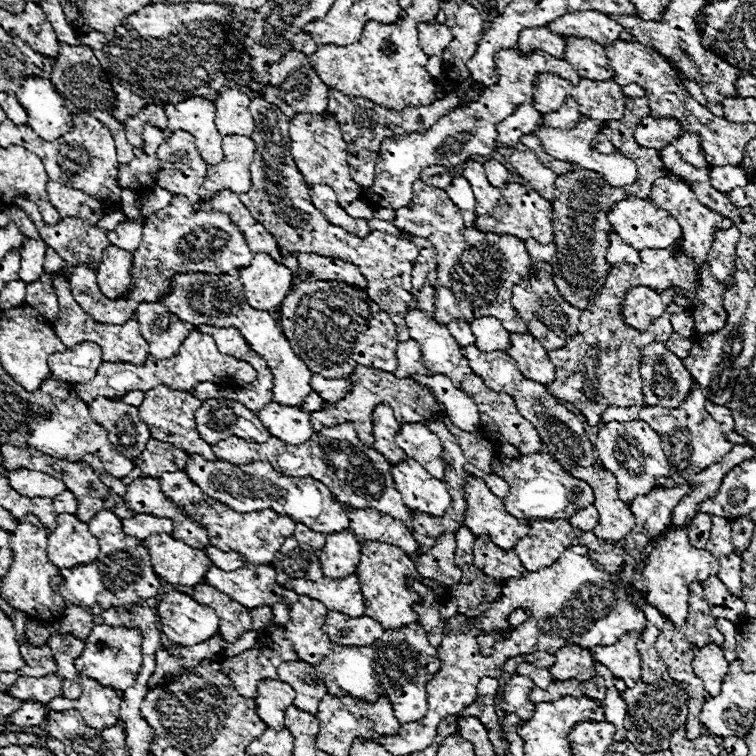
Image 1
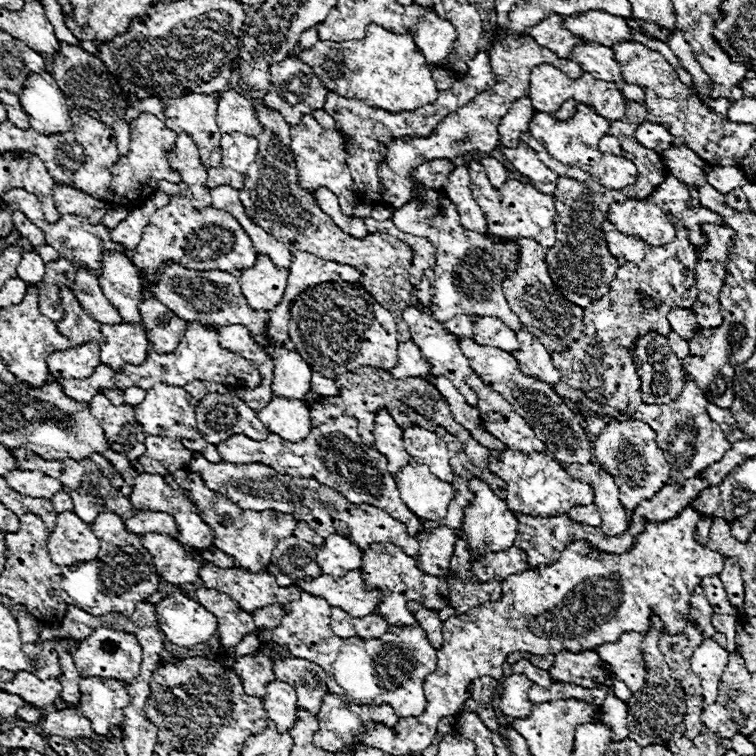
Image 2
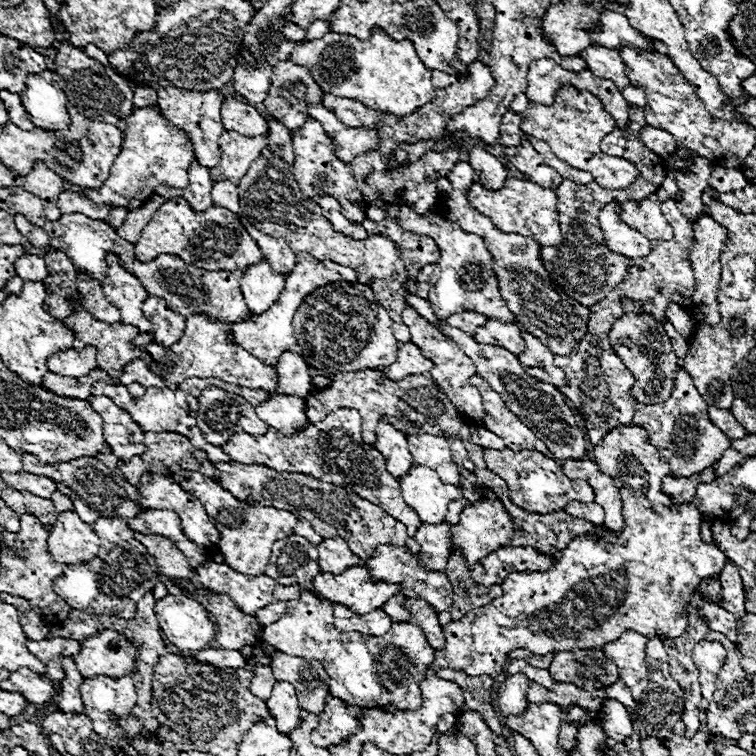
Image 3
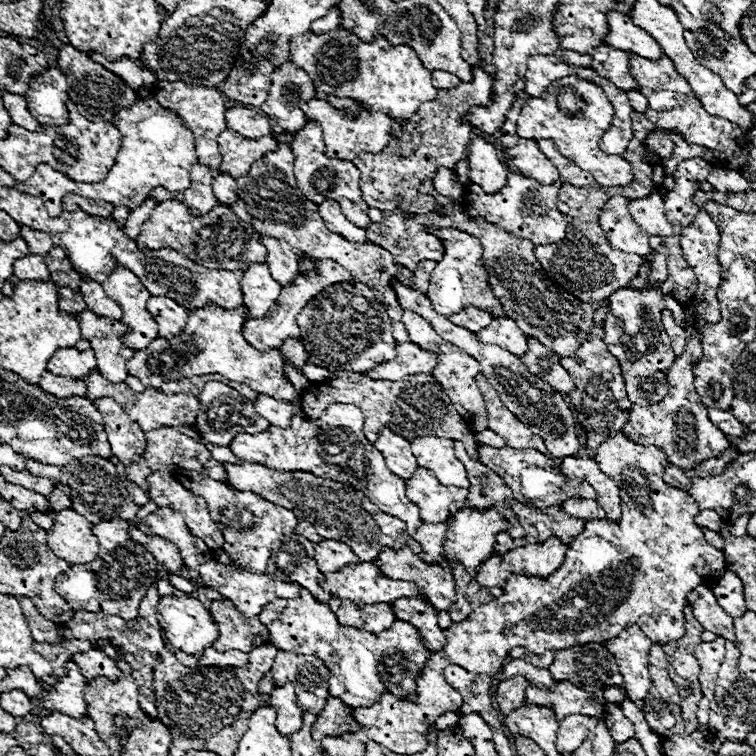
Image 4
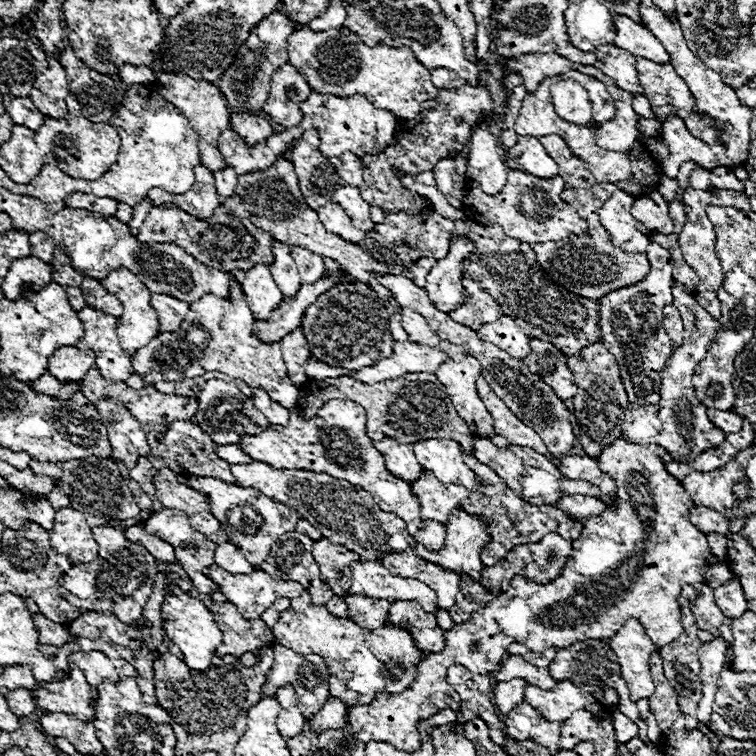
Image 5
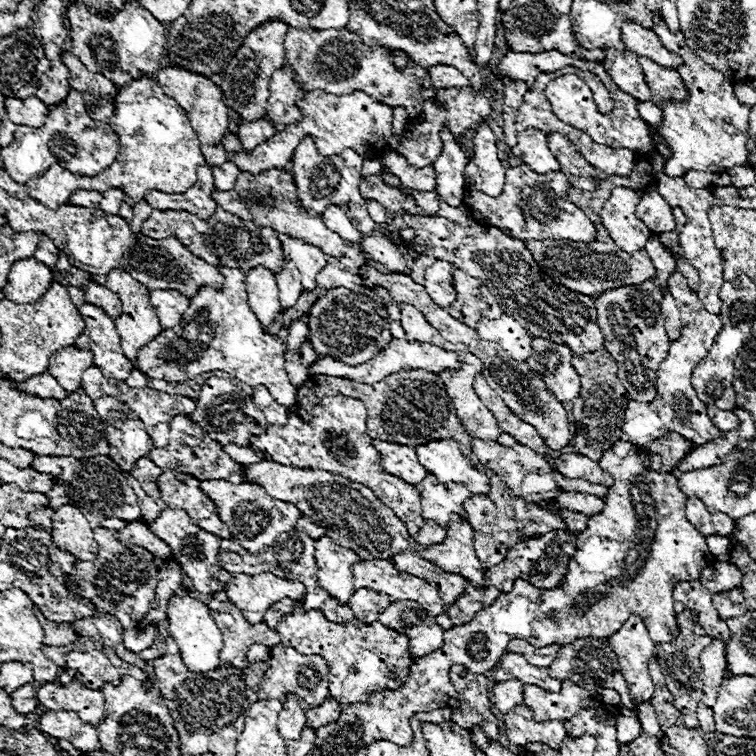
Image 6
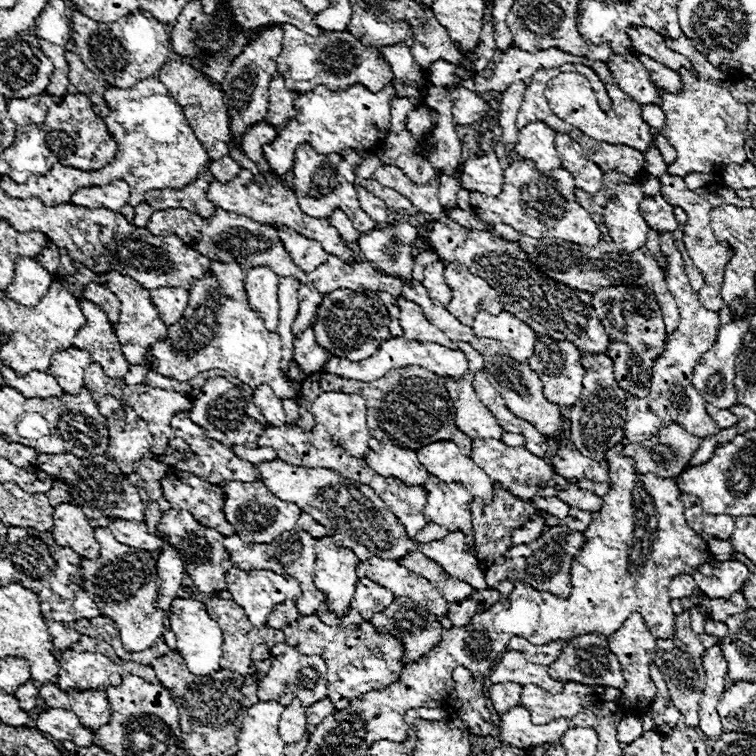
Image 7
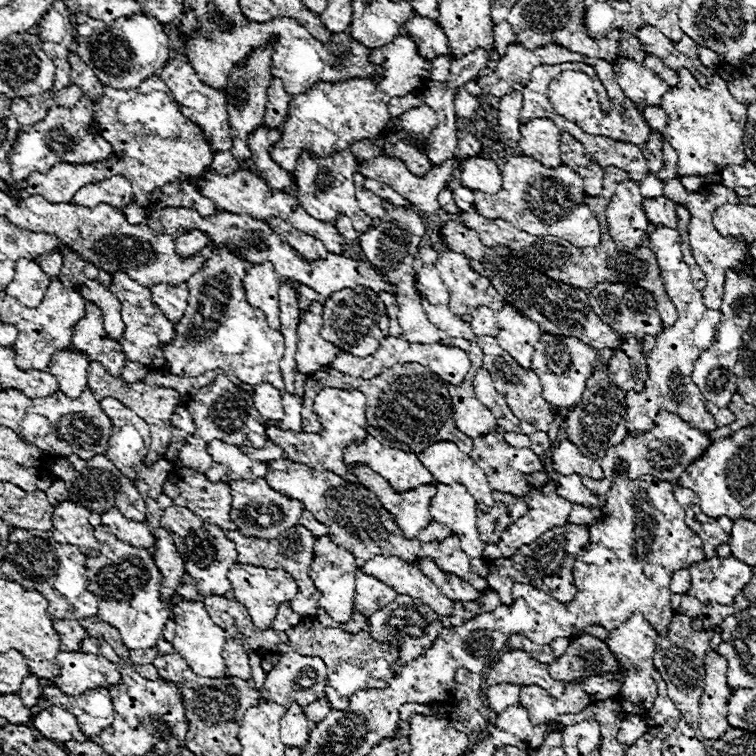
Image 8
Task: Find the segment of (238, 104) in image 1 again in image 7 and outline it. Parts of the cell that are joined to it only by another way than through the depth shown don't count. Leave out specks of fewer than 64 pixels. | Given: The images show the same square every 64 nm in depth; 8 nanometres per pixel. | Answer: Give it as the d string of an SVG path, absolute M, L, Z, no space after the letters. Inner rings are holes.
M258 122L256 126L250 126L248 132L242 138L242 150L244 150L244 154L252 162L256 162L256 166L258 166L258 170L260 170L262 176L274 174L274 170L268 166L268 162L266 162L266 158L262 154L262 146L268 144L268 142L272 142L276 136L278 136L278 132L276 132L274 126L268 126L266 122Z

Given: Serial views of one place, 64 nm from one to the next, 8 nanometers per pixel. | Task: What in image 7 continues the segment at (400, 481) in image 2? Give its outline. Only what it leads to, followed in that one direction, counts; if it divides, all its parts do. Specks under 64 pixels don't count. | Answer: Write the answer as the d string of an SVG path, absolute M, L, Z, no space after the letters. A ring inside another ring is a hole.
M434 476L428 478L428 482L424 482L424 488L428 490L428 504L424 510L428 520L444 526L450 532L464 530L468 538L468 550L472 550L472 554L476 556L472 512L468 508L472 496L468 494L468 490L456 482L444 484Z

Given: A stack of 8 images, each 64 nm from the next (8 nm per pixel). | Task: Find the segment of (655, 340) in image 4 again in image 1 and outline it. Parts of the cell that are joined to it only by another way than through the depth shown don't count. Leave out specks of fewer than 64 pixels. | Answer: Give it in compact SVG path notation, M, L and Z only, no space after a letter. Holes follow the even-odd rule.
M688 310L680 312L680 314L672 314L670 316L670 322L674 326L674 332L680 334L680 336L694 336L696 330L694 330L694 318ZM650 342L640 350L640 376L644 402L676 408L690 392L692 376L664 342Z

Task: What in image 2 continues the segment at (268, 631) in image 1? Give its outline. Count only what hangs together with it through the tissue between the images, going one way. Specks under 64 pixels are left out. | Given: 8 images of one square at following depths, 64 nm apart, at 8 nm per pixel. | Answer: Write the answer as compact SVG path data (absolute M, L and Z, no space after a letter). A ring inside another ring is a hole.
M262 644L262 648L258 652L238 658L238 662L236 662L236 666L232 666L232 670L242 676L246 694L256 696L256 698L266 696L266 688L260 688L260 686L266 686L268 682L274 680L272 662L276 656L290 656L290 654L276 644Z

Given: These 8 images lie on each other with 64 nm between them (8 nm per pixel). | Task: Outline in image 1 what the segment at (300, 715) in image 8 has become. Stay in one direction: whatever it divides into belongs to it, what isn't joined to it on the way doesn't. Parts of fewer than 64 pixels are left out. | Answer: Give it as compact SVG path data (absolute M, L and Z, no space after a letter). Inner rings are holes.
M264 680L258 690L256 698L256 708L258 716L266 722L268 728L282 730L284 724L284 714L286 708L294 704L294 688L286 682L280 680Z

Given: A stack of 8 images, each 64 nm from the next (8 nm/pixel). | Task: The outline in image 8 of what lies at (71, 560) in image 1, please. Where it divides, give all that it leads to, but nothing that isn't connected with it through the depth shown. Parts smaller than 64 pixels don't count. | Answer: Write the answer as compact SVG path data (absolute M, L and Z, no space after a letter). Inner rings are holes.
M70 500L54 506L54 540L60 544L74 544L86 556L100 554L100 544L94 538L94 528L88 522L90 512Z

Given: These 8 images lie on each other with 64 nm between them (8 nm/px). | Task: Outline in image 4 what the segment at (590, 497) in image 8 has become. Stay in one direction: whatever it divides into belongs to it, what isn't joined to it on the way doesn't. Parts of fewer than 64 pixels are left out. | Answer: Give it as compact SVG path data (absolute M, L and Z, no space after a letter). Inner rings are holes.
M568 498L566 502L562 502L560 508L566 514L570 514L574 518L582 518L582 520L596 520L596 518L604 518L606 516L606 512L600 508L600 504L596 500Z

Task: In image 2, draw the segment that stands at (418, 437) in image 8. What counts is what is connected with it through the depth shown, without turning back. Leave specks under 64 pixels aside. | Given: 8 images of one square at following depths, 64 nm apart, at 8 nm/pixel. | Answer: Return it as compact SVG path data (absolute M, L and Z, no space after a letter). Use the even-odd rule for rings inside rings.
M358 368L356 372L346 372L346 374L336 376L336 384L338 384L338 390L340 390L338 396L320 398L320 402L314 402L310 406L312 426L318 426L326 418L334 418L334 416L340 416L340 414L354 414L358 418L360 438L364 438L364 442L368 442L368 446L372 446L374 444L372 430L374 430L376 412L378 410L388 410L392 414L392 418L396 418L396 424L400 428L404 428L404 426L424 426L426 430L436 430L436 426L446 428L450 434L454 434L462 442L470 462L478 470L488 470L488 448L478 444L470 436L470 432L464 430L464 426L460 426L454 420L448 402L442 398L442 394L436 390L436 386L432 386L424 378L394 380L386 370L380 370L380 368Z

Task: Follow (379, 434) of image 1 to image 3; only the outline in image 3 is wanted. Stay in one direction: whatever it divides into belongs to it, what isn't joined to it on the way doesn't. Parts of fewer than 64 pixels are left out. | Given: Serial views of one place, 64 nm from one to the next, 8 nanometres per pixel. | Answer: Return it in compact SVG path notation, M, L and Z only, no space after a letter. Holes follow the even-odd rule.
M380 420L376 428L374 448L380 450L380 454L384 454L386 470L392 472L396 478L408 474L408 470L414 466L414 458L408 452L406 436L396 428L392 428L386 420Z

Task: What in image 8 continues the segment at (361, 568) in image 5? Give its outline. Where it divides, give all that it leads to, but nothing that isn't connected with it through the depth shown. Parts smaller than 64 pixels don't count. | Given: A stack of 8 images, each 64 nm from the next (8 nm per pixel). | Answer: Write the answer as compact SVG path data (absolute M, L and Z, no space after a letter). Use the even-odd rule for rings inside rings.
M376 556L376 558L370 558L368 562L364 562L362 570L366 574L382 580L384 584L392 586L398 594L408 594L412 598L424 600L424 604L428 604L438 616L452 614L454 602L450 598L446 598L436 588L436 584L428 576L424 576L422 570L404 562L402 558Z

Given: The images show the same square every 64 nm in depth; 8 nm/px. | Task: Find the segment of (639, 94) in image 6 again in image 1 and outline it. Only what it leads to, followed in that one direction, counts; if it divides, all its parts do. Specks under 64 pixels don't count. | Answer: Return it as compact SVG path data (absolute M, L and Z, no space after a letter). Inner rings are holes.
M568 38L564 60L570 62L580 76L592 80L610 80L616 76L608 64L604 46L588 38Z

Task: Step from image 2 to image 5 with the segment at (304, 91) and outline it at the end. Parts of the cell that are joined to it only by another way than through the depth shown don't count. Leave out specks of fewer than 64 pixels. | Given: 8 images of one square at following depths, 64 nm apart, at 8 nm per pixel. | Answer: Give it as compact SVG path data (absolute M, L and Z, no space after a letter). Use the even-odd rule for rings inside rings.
M284 64L272 74L270 96L264 104L264 112L276 124L282 124L286 128L296 126L302 122L298 104L308 98L310 92L312 88L304 80L304 76L292 64Z

